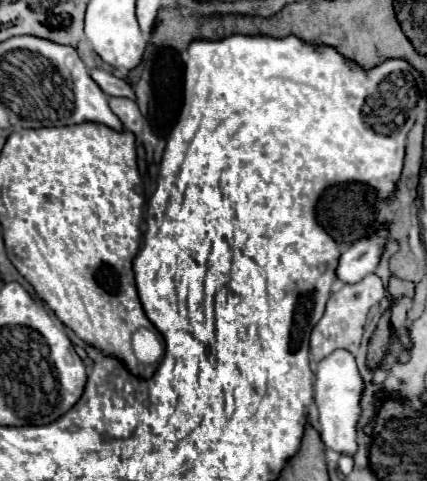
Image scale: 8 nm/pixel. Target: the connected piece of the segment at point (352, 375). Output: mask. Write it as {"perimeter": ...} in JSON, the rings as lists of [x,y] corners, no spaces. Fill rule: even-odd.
{"perimeter":[[[337,349],[317,365],[315,373],[315,403],[319,409],[321,439],[327,449],[341,455],[357,453],[357,421],[361,419],[361,395],[363,395],[363,377],[357,369],[355,355],[347,349]]]}

